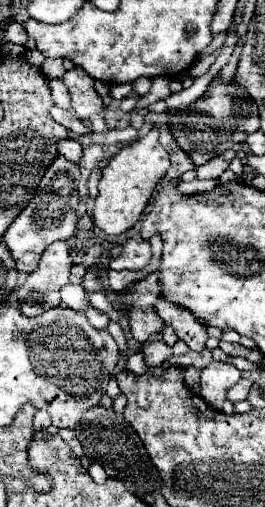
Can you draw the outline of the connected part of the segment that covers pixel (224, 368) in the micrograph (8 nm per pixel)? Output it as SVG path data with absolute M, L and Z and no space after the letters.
M213 360L207 368L201 370L201 396L203 396L203 400L209 406L221 410L221 406L225 402L227 388L231 388L239 378L241 378L241 370L237 370L233 364Z

